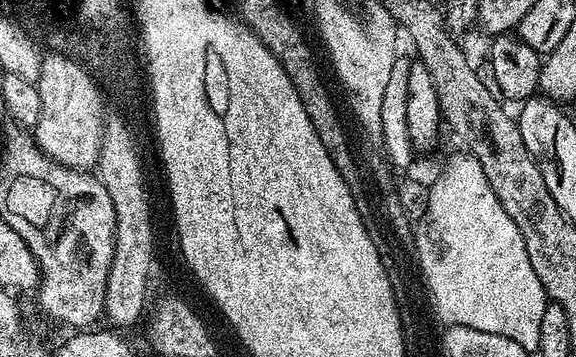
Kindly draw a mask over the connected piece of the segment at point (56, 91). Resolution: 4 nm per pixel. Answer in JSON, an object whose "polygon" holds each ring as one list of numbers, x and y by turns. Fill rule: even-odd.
{"polygon":[[49,54,41,61,35,83,42,110,31,135,41,151,64,168,96,169,97,159,101,156,101,141,107,131,101,117,103,92,97,80,71,58]]}

